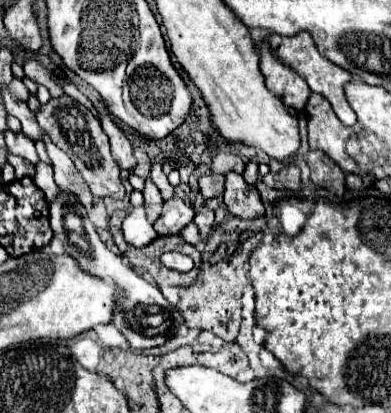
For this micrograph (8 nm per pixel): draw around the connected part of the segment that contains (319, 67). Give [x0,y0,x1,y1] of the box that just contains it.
[267,31,357,127]

